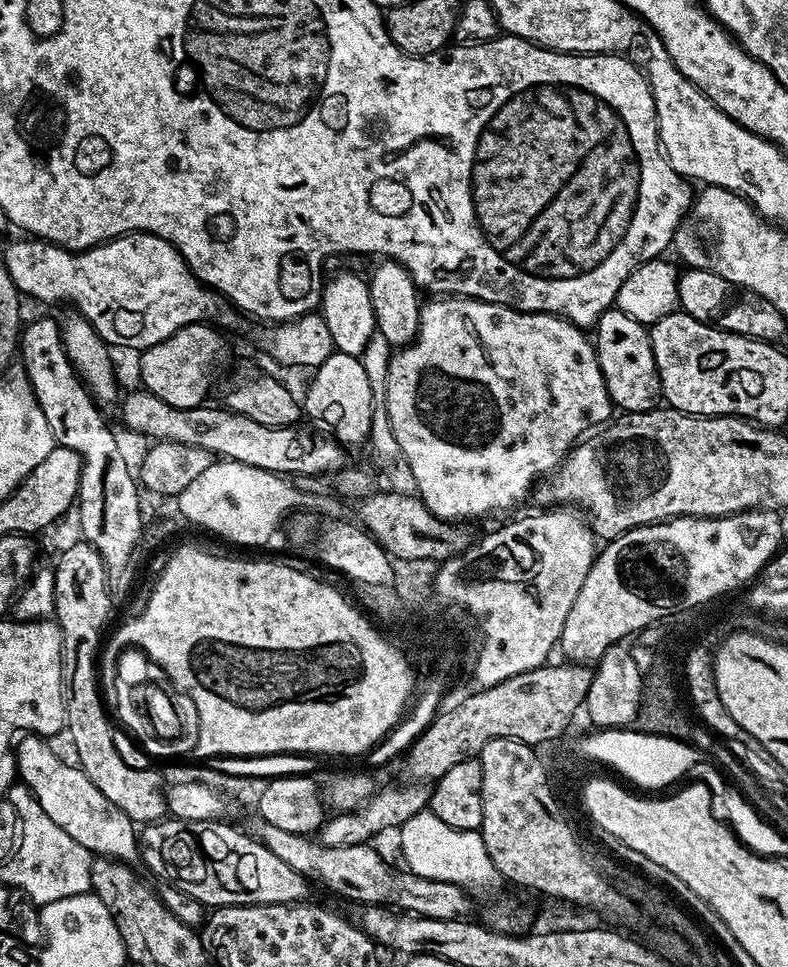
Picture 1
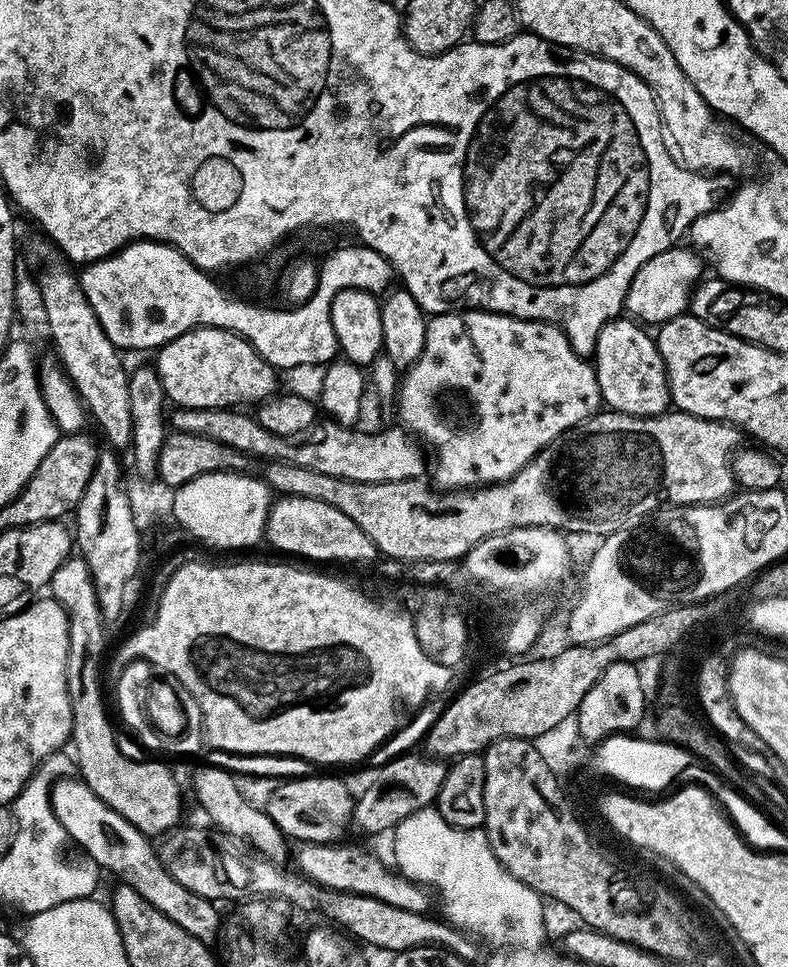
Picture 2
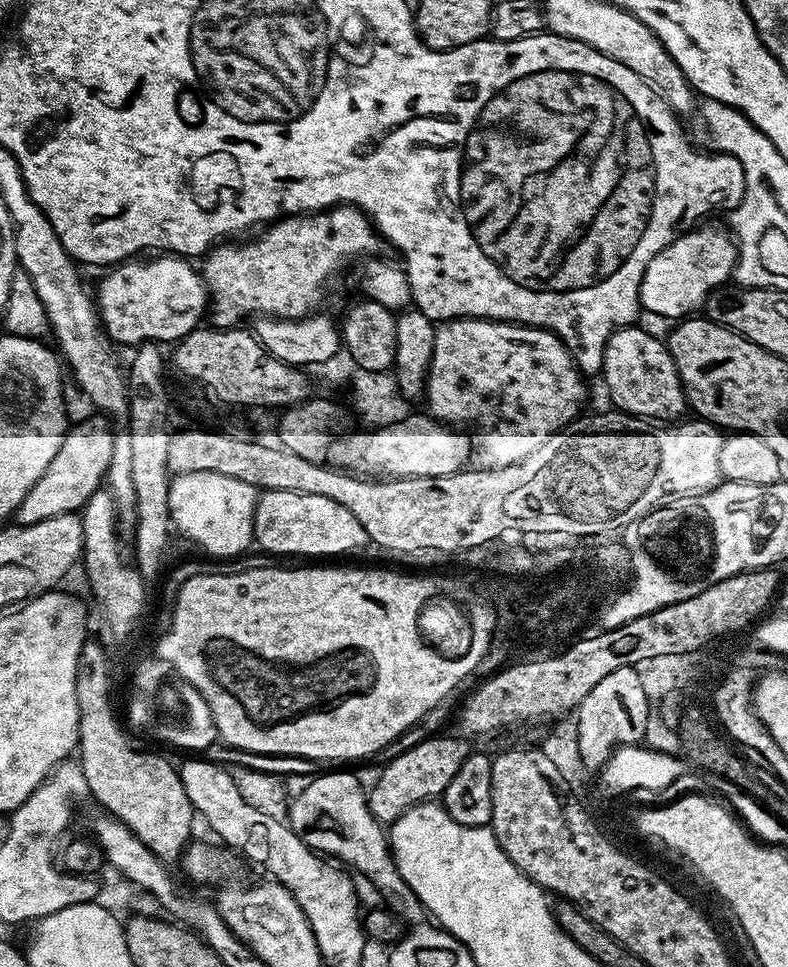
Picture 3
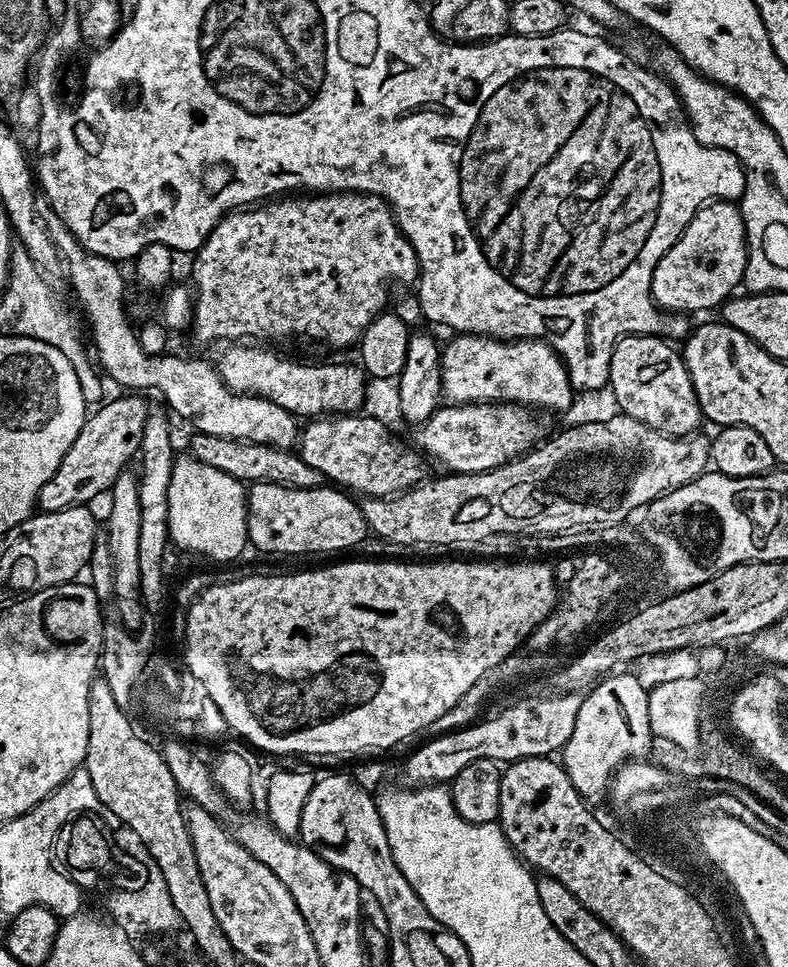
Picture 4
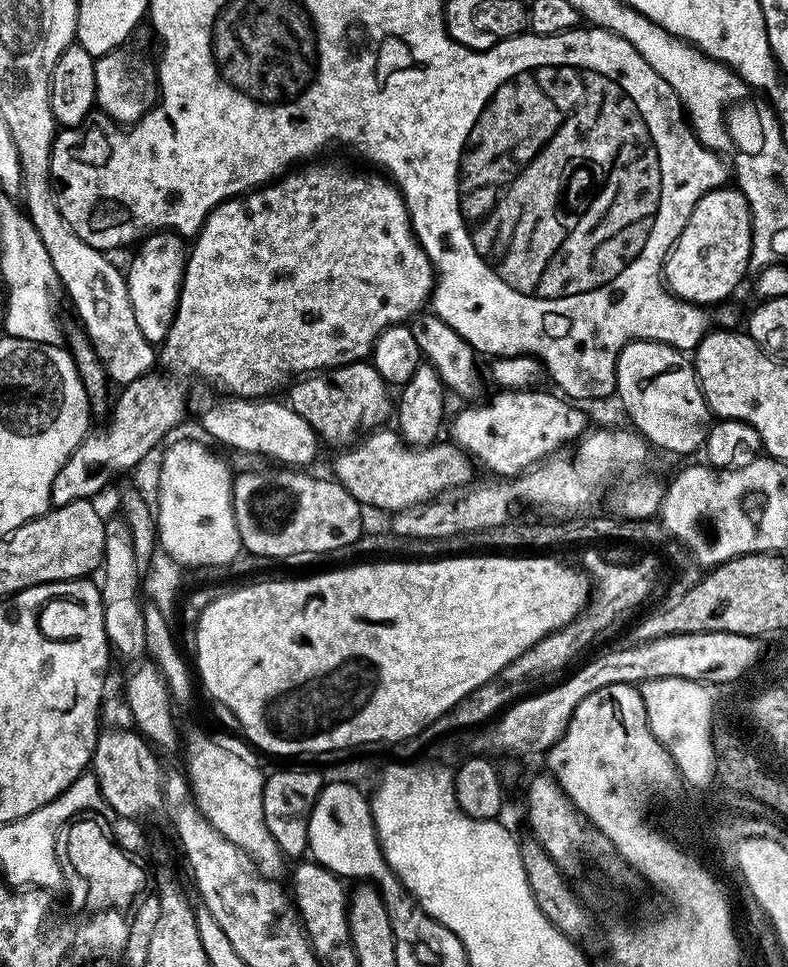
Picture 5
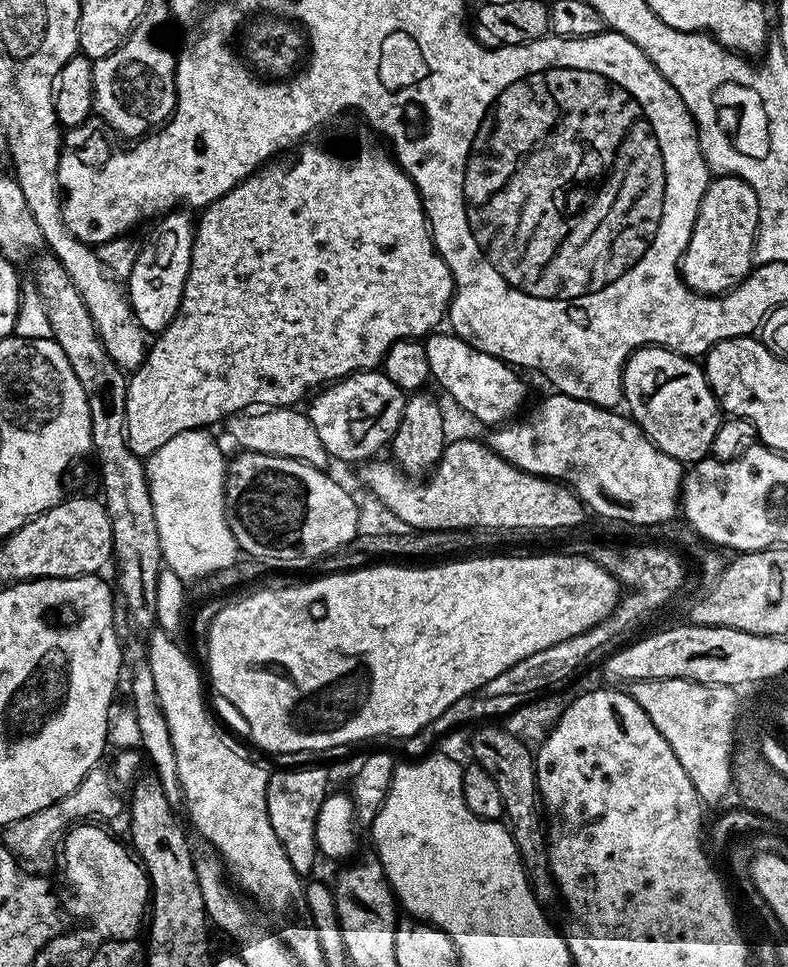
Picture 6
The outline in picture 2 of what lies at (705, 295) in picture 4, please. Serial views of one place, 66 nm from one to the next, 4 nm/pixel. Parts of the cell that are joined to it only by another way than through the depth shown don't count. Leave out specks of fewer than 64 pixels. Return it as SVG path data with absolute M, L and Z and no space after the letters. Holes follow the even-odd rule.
M668 246L663 252L654 254L650 262L646 262L634 274L634 282L630 282L630 290L624 299L624 312L629 317L643 322L645 325L659 326L676 316L683 316L689 311L690 297L693 288L701 279L699 251L685 246Z

